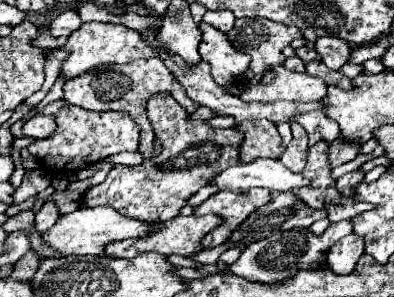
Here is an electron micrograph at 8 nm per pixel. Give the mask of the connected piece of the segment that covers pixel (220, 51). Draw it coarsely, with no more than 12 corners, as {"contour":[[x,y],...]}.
{"contour":[[201,22],[199,54],[223,88],[241,78],[251,62],[223,32]]}

